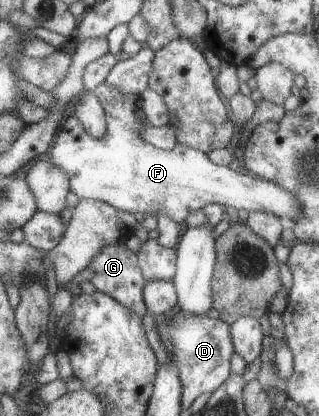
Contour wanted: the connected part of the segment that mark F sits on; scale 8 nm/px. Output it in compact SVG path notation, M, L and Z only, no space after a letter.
M108 83L98 84L93 93L104 109L106 134L92 138L76 117L67 117L47 152L50 164L60 170L64 168L70 191L78 199L99 200L130 214L164 214L177 223L185 222L191 210L202 210L207 204L216 203L248 212L270 212L286 225L302 217L300 202L272 182L248 172L240 174L234 166L212 164L206 153L188 146L176 143L172 149L163 150L142 140L140 131L150 124L138 96L122 94Z

